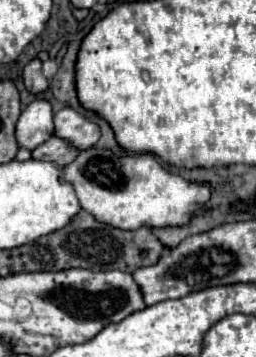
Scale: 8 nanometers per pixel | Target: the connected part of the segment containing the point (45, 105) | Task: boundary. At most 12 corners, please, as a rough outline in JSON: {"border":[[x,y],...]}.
{"border":[[45,99],[27,105],[17,121],[19,147],[35,149],[55,133]]}

